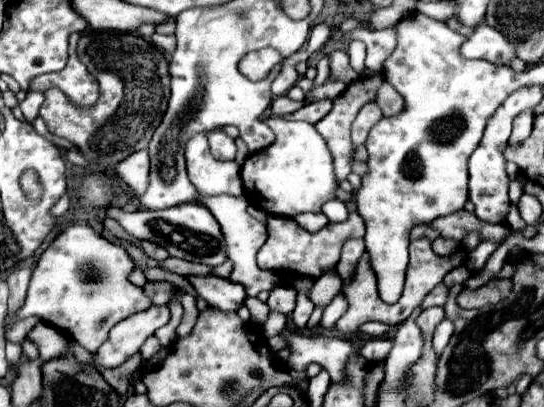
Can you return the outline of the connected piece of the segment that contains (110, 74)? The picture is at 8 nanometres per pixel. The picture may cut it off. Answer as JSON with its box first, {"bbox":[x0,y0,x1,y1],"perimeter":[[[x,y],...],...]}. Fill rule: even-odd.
{"bbox":[39,30,169,168],"perimeter":[[[89,30],[83,32],[77,44],[77,56],[85,62],[87,70],[99,80],[101,98],[93,108],[77,108],[67,97],[57,90],[49,88],[45,92],[45,102],[39,110],[39,116],[47,122],[51,134],[61,136],[75,144],[89,164],[99,164],[111,168],[117,162],[125,160],[133,152],[147,148],[153,132],[161,124],[161,118],[167,110],[169,100],[169,66],[163,52],[157,52],[153,44],[135,34],[107,32],[107,30]],[[127,84],[127,120],[113,120],[115,112],[125,100]]]}

